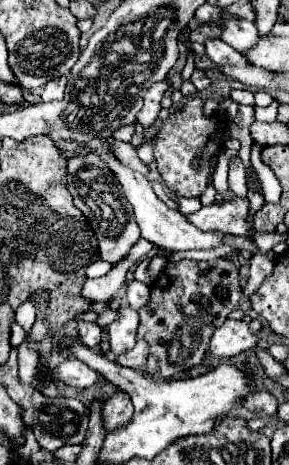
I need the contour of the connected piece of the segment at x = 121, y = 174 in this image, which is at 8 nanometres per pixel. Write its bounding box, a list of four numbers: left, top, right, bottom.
[58,139,224,251]

